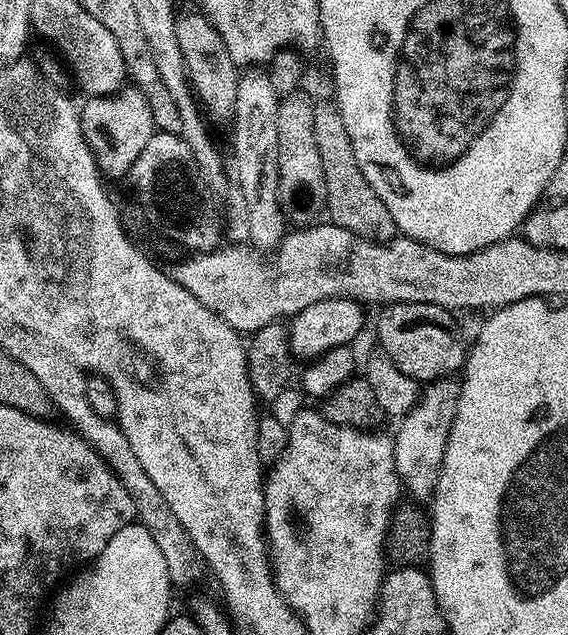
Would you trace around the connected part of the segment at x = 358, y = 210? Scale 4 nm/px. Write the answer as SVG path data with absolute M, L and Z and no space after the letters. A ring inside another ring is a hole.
M322 86L316 90L316 94L314 100L316 148L320 148L320 160L324 164L325 213L329 221L356 236L366 238L369 242L391 242L399 233L398 225L396 220L392 220L392 212L388 212L388 204L384 204L384 200L376 196L372 184L364 180L360 164L356 164L356 152L352 148L348 128L344 128L344 116L340 116L338 103L331 97L331 87Z

